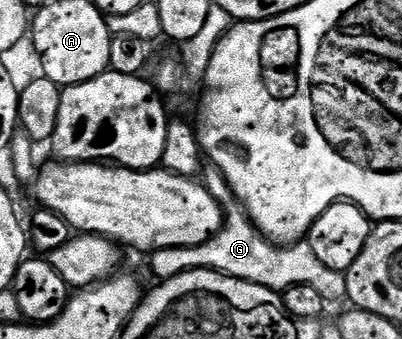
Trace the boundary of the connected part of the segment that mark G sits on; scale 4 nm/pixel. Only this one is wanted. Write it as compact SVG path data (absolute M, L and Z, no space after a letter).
M208 165L203 168L202 182L210 197L214 197L214 201L220 203L224 212L224 224L217 235L212 235L197 247L178 247L151 252L152 271L157 275L155 277L157 280L163 281L174 277L178 269L203 269L217 271L235 279L245 279L251 283L260 283L281 293L301 283L310 289L315 289L328 305L340 302L343 304L347 300L347 274L322 265L322 261L314 257L314 249L310 249L307 241L291 245L277 245L269 241L252 224L252 218L244 212L244 206L234 197L226 177L222 177L222 173L216 167Z

